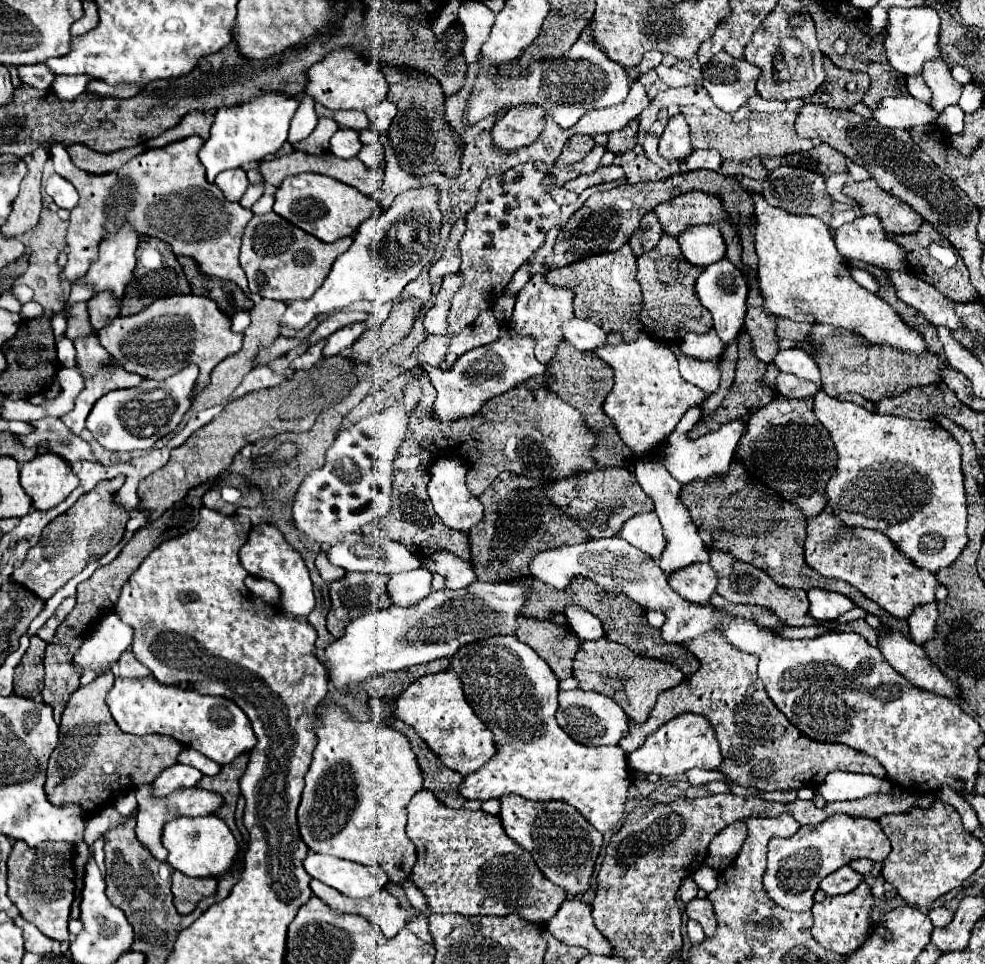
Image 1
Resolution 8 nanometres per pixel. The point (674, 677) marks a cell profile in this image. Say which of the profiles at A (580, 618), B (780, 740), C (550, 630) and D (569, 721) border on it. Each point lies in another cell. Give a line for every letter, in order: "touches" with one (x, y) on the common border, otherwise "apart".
A: touches (591, 640)
B: touches (656, 701)
C: touches (574, 657)
D: touches (610, 698)

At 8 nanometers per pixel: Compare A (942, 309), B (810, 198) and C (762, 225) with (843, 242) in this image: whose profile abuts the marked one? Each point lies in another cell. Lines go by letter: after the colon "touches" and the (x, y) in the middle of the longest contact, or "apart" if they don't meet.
A: touches (896, 269)
B: apart
C: touches (836, 248)

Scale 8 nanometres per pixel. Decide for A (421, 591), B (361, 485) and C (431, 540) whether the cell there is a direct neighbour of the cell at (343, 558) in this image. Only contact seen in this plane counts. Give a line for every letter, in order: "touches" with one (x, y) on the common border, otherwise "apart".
A: touches (405, 570)
B: touches (354, 532)
C: touches (399, 542)

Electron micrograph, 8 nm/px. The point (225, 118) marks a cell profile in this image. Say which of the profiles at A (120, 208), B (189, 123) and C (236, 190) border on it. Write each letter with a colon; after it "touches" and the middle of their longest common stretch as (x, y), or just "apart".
A: touches (203, 165)
B: touches (210, 126)
C: touches (224, 170)

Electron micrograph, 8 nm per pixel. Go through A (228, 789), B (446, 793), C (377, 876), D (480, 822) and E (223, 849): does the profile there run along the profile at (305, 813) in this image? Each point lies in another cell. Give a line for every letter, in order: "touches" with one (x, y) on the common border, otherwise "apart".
A: apart
B: touches (412, 751)
C: touches (353, 861)
D: touches (408, 835)
E: apart

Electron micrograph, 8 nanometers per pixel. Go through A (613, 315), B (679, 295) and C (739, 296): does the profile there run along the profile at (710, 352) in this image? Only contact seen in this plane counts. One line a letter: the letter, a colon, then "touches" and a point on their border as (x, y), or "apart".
A: apart
B: touches (694, 332)
C: touches (718, 336)

